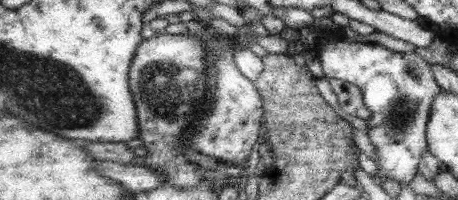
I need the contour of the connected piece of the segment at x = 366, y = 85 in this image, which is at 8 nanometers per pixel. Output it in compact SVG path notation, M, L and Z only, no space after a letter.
M337 27L335 31L329 33L322 33L319 30L315 29L319 32L319 40L317 42L316 53L318 54L318 59L321 62L321 67L324 71L324 76L326 78L334 77L334 79L342 79L348 80L348 82L354 83L354 85L360 87L362 89L363 99L365 105L373 112L373 116L370 117L370 120L367 121L368 127L368 137L370 137L370 143L372 143L374 147L374 151L376 151L377 159L376 159L376 176L381 184L385 179L392 178L398 183L408 184L412 179L414 179L414 175L419 173L420 164L423 163L424 152L428 152L428 141L427 141L427 127L428 122L431 119L431 106L435 104L436 97L441 95L442 89L439 85L439 82L436 81L435 71L432 70L432 65L430 61L425 61L424 57L420 57L418 53L408 52L408 53L396 53L395 50L388 49L386 46L380 46L377 44L372 44L370 42L359 42L352 43L352 41L347 41L346 35L340 31L340 28Z

